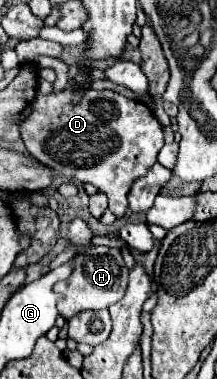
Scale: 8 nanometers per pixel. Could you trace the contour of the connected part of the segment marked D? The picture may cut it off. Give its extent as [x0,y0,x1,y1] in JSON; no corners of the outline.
[20,89,164,217]

